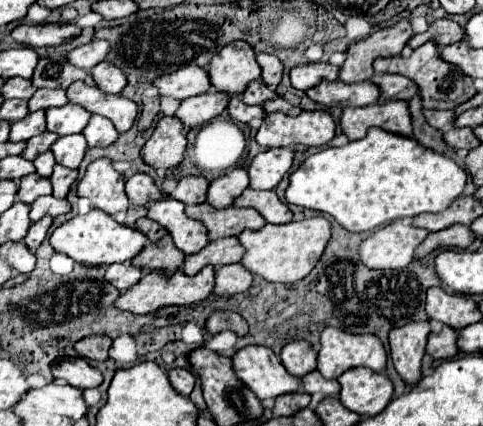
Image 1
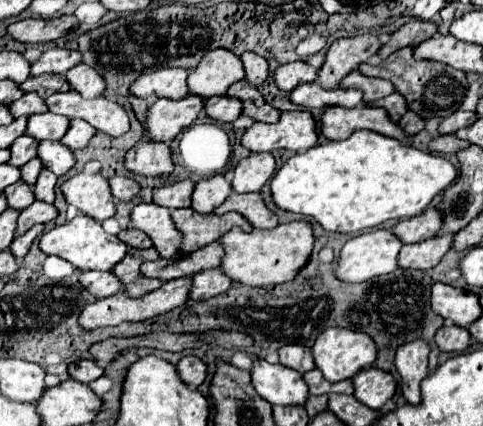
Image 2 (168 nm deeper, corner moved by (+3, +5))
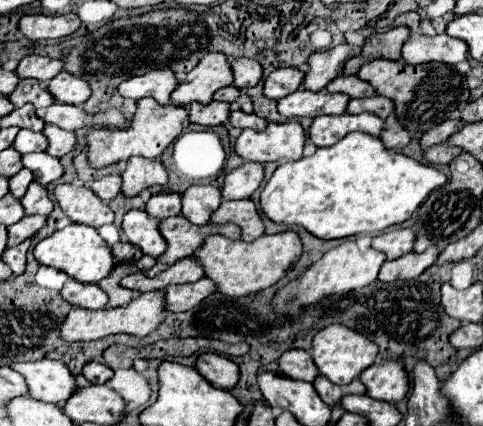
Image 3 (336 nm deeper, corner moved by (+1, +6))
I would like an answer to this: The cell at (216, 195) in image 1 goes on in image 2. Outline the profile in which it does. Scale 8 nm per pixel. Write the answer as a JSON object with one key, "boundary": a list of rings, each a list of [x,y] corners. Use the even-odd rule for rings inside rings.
{"boundary":[[[214,175],[210,179],[202,179],[200,183],[196,183],[190,209],[194,209],[196,213],[202,213],[202,215],[208,215],[218,205],[222,205],[230,193],[232,193],[232,185],[226,181],[224,175]]]}

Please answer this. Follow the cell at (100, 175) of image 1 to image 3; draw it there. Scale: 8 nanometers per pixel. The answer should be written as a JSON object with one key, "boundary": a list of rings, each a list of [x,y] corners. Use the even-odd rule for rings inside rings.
{"boundary":[[[60,184],[54,188],[54,196],[72,222],[94,228],[114,222],[114,212],[110,206],[84,184]]]}

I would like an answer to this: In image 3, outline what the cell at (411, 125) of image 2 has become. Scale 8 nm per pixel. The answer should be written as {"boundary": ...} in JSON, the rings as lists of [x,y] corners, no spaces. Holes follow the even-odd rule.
{"boundary":[[[390,114],[384,122],[384,130],[380,134],[382,142],[386,144],[386,148],[390,150],[402,150],[404,146],[408,146],[410,142],[410,134],[408,130],[396,120],[396,114]]]}

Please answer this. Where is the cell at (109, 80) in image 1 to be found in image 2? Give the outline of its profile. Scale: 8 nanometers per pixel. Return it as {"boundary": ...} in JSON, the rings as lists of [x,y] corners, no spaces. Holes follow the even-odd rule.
{"boundary":[[[78,63],[76,67],[66,71],[66,81],[70,83],[70,89],[80,93],[86,99],[96,99],[98,95],[104,93],[104,81],[98,73],[94,73],[94,69],[90,69],[84,63]]]}

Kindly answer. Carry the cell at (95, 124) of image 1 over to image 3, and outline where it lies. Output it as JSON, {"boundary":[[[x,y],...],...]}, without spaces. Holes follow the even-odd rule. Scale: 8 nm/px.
{"boundary":[[[46,124],[44,134],[50,140],[50,146],[46,152],[50,152],[52,156],[62,158],[64,154],[74,150],[74,146],[76,146],[76,132],[64,132],[62,128],[56,128],[54,124]]]}

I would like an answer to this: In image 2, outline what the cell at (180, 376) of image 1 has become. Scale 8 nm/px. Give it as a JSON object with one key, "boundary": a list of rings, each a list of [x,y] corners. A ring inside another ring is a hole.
{"boundary":[[[184,357],[178,363],[178,373],[188,387],[198,387],[204,383],[208,367],[198,357]]]}

